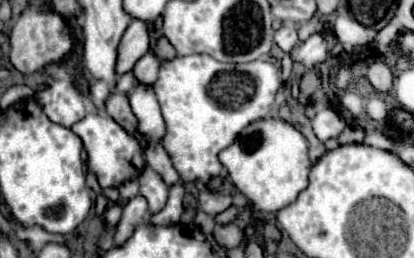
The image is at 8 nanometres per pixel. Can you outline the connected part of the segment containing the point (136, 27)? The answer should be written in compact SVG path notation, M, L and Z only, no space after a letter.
M134 19L128 29L124 31L120 45L118 45L118 61L116 61L116 75L124 75L134 69L136 61L150 51L150 33L146 23Z

